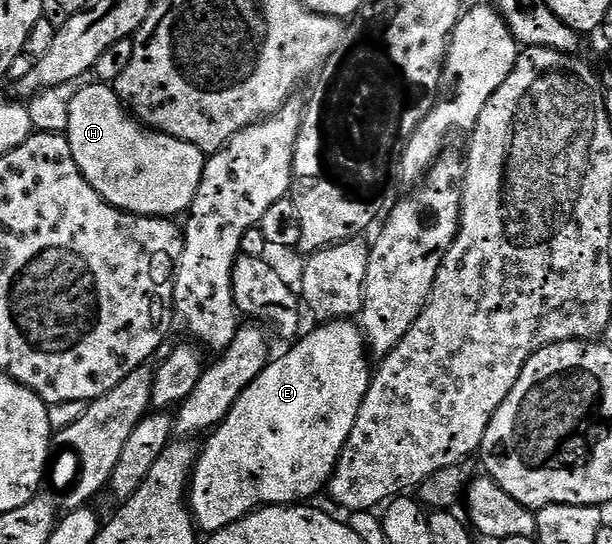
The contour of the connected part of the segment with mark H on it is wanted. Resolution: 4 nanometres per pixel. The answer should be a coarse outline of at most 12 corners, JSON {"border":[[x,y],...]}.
{"border":[[81,85],[66,131],[111,206],[183,215],[206,155]]}

